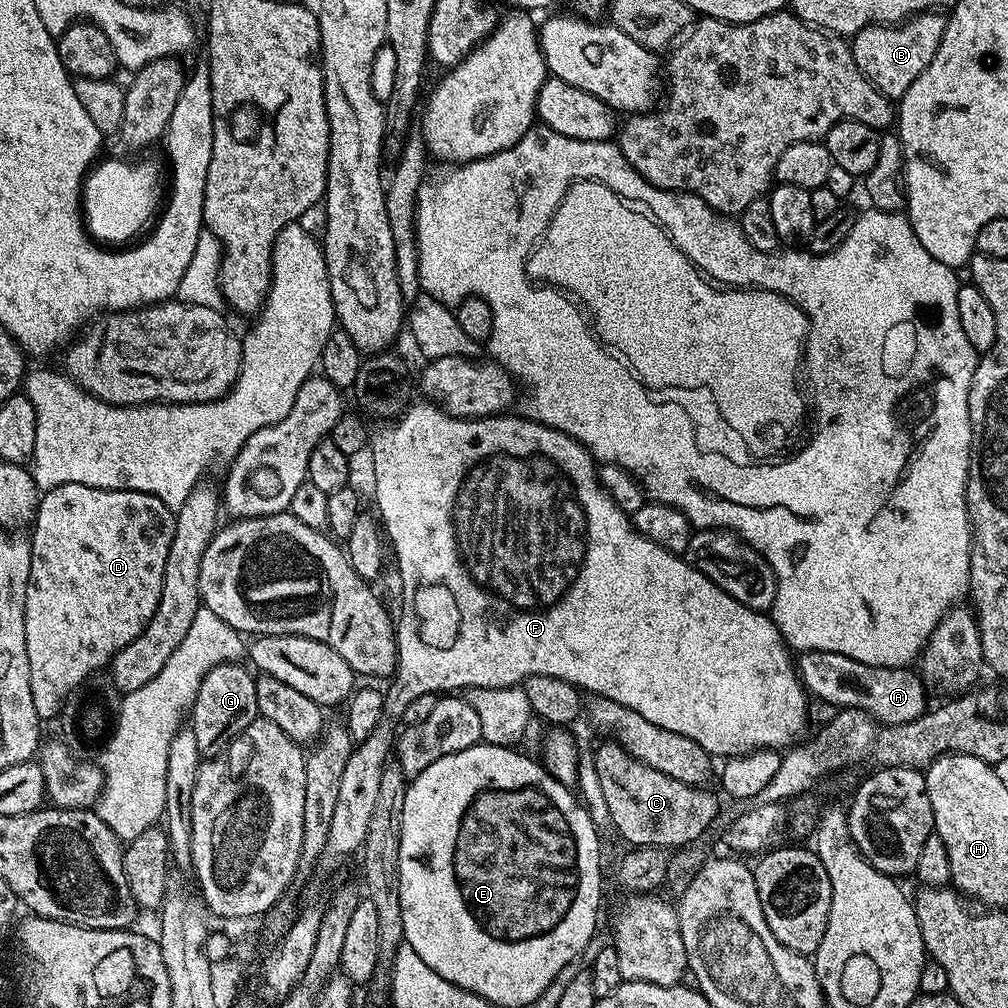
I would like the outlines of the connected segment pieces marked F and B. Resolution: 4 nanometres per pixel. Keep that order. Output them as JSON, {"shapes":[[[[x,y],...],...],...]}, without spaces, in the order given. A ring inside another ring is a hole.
{"shapes":[[[[432,402],[423,403],[413,403],[404,415],[395,421],[394,440],[396,436],[396,449],[391,452],[388,446],[382,446],[374,453],[374,460],[376,461],[372,464],[372,472],[376,475],[377,510],[375,509],[375,511],[378,513],[378,520],[383,531],[390,541],[391,551],[392,548],[396,551],[396,564],[400,567],[400,588],[404,591],[404,605],[400,608],[400,620],[398,616],[398,623],[396,624],[396,671],[390,680],[392,685],[386,688],[384,698],[384,714],[389,721],[391,719],[399,721],[404,715],[406,706],[410,706],[410,702],[414,702],[414,698],[418,698],[418,694],[430,694],[431,692],[452,694],[457,690],[469,690],[478,687],[510,688],[523,685],[524,680],[531,676],[546,674],[550,678],[562,678],[566,682],[576,685],[585,693],[605,696],[614,702],[622,702],[622,706],[630,706],[630,710],[638,710],[638,714],[642,714],[642,718],[654,722],[654,726],[662,726],[662,730],[674,730],[678,734],[686,734],[686,738],[694,738],[694,742],[698,742],[698,746],[702,746],[702,750],[706,750],[708,755],[713,758],[741,756],[759,748],[784,750],[795,745],[803,737],[800,735],[803,734],[804,727],[808,724],[808,700],[810,701],[810,696],[804,689],[804,683],[800,680],[800,673],[794,663],[793,653],[788,645],[784,643],[782,634],[775,622],[772,621],[771,615],[754,608],[748,608],[742,602],[738,602],[733,596],[726,594],[726,590],[722,590],[714,582],[710,582],[710,578],[706,578],[706,574],[702,574],[697,568],[690,566],[687,560],[676,556],[670,550],[662,550],[662,546],[658,546],[654,542],[650,542],[650,538],[638,534],[631,522],[629,513],[621,510],[614,502],[614,498],[610,498],[610,494],[606,494],[606,490],[600,486],[597,461],[587,448],[583,448],[574,438],[562,434],[557,428],[539,424],[538,421],[530,420],[523,414],[517,414],[517,416],[497,414],[485,416],[482,420],[463,420],[460,417],[452,417],[451,414],[444,411],[443,407],[439,407]]],[[[940,10],[919,13],[902,24],[872,24],[851,37],[850,47],[854,62],[868,81],[889,98],[899,98],[930,66],[938,46],[946,34],[948,16]]]]}

